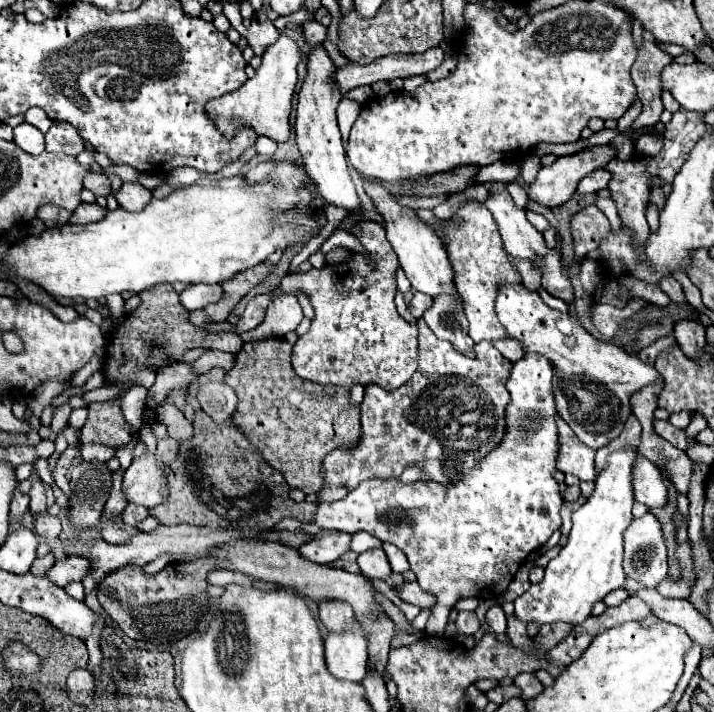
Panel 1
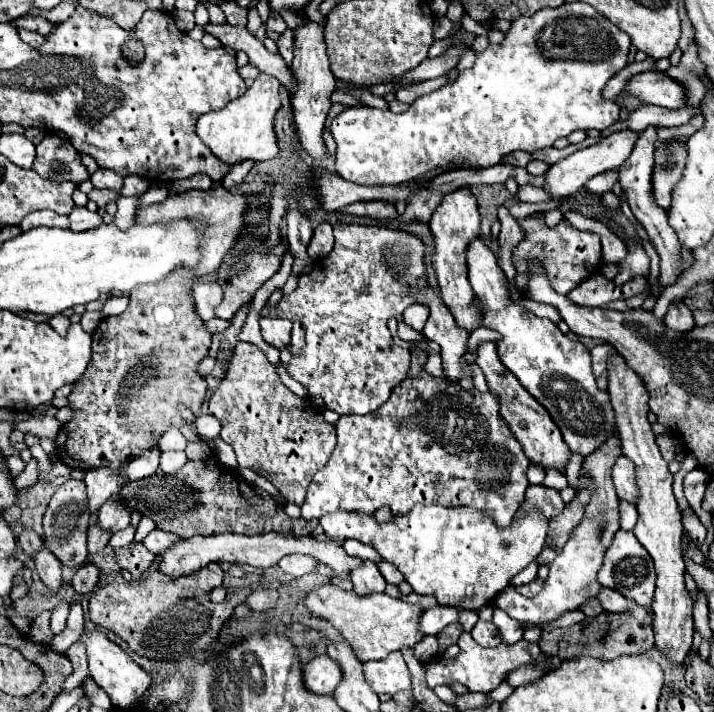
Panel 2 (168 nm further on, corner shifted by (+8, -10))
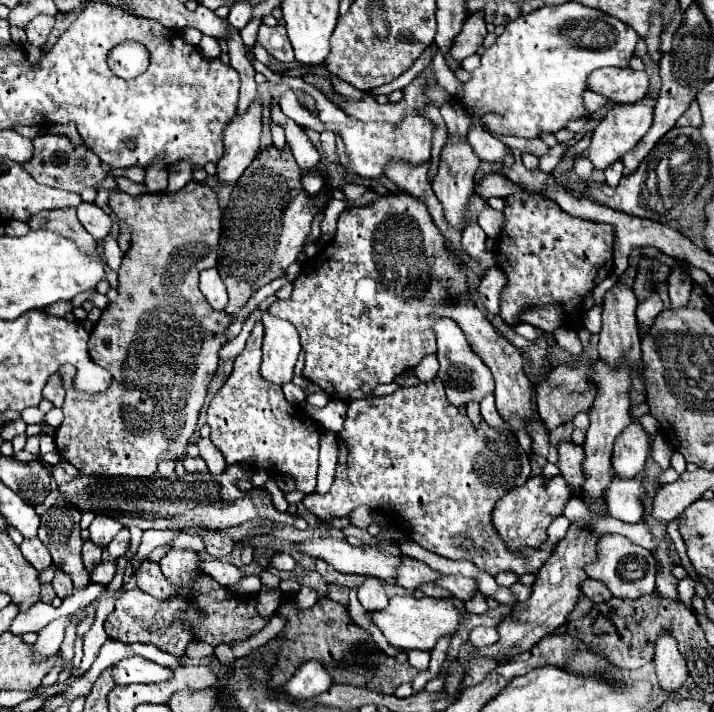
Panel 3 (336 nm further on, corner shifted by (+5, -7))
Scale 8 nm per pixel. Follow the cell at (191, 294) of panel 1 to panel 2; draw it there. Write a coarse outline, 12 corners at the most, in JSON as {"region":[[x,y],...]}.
{"region":[[218,283],[194,285],[198,315],[208,321],[222,301]]}

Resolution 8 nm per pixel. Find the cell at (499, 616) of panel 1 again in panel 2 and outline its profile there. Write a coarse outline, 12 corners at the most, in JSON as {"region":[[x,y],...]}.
{"region":[[478,621],[470,631],[482,647],[496,647],[502,635],[494,623]]}

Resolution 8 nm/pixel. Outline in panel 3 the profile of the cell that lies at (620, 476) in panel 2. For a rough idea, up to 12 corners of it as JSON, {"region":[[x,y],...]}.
{"region":[[629,424],[615,440],[613,468],[635,478],[645,464],[649,434]]}

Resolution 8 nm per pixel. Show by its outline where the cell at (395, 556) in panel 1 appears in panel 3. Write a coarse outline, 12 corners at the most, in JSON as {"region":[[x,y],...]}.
{"region":[[401,556],[397,584],[415,590],[435,582],[439,572],[425,562]]}

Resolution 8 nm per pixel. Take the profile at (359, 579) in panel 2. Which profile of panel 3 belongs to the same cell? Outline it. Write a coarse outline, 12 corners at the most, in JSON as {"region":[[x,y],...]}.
{"region":[[367,576],[357,598],[367,612],[383,610],[383,582]]}

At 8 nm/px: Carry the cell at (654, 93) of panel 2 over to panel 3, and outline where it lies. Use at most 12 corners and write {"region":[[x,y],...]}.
{"region":[[599,68],[589,88],[611,102],[647,96],[649,76],[631,68]]}

